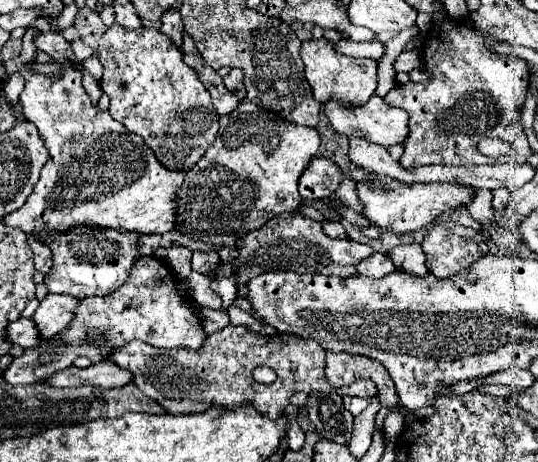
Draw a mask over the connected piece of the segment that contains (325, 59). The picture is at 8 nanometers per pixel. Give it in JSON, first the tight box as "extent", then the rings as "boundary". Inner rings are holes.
{"extent":[301,37,379,105],"boundary":[[[321,37],[321,39],[309,39],[303,41],[301,47],[301,57],[305,63],[305,77],[313,89],[313,95],[317,101],[327,103],[329,99],[337,97],[343,103],[349,105],[361,105],[365,103],[377,89],[377,71],[379,71],[379,61],[377,59],[355,59],[355,57],[345,57],[339,51],[335,51],[333,41]]]}

